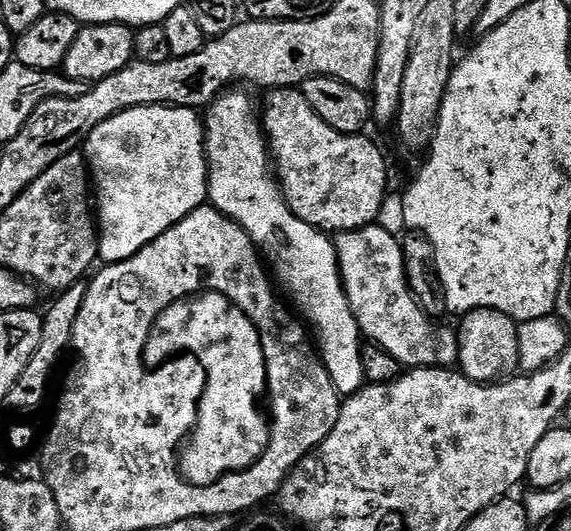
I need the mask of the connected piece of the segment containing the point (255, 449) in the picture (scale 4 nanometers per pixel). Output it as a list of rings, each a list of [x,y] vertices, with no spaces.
[[[213,288],[207,296],[179,302],[153,324],[145,344],[143,365],[148,368],[174,361],[194,361],[203,370],[203,386],[195,400],[194,417],[183,431],[180,446],[180,470],[187,482],[197,487],[211,487],[227,478],[250,473],[261,460],[270,442],[268,418],[275,412],[271,391],[266,342],[262,327],[249,318],[242,303],[231,312],[230,294],[213,298]]]

